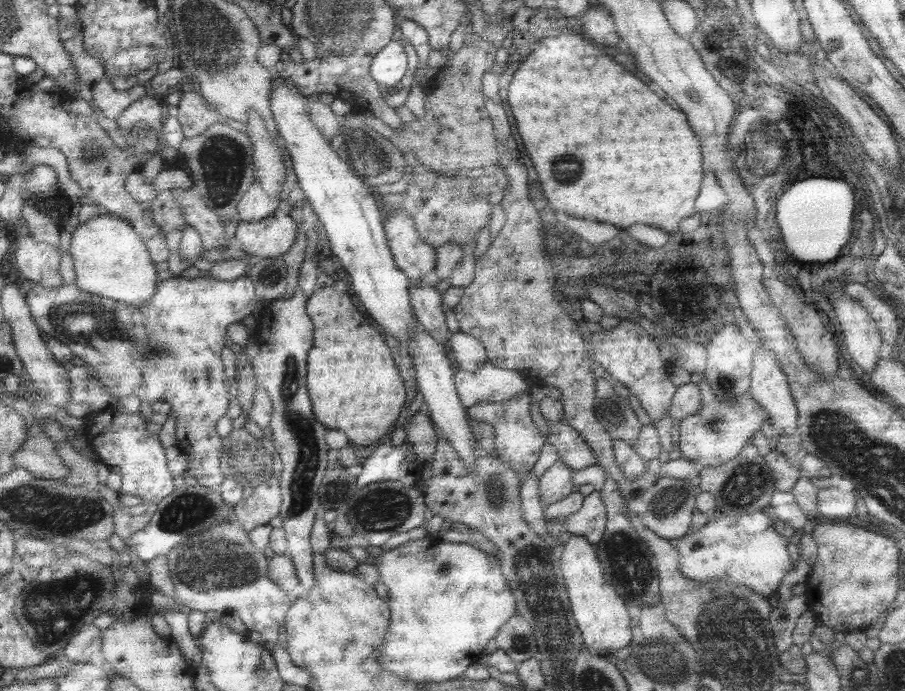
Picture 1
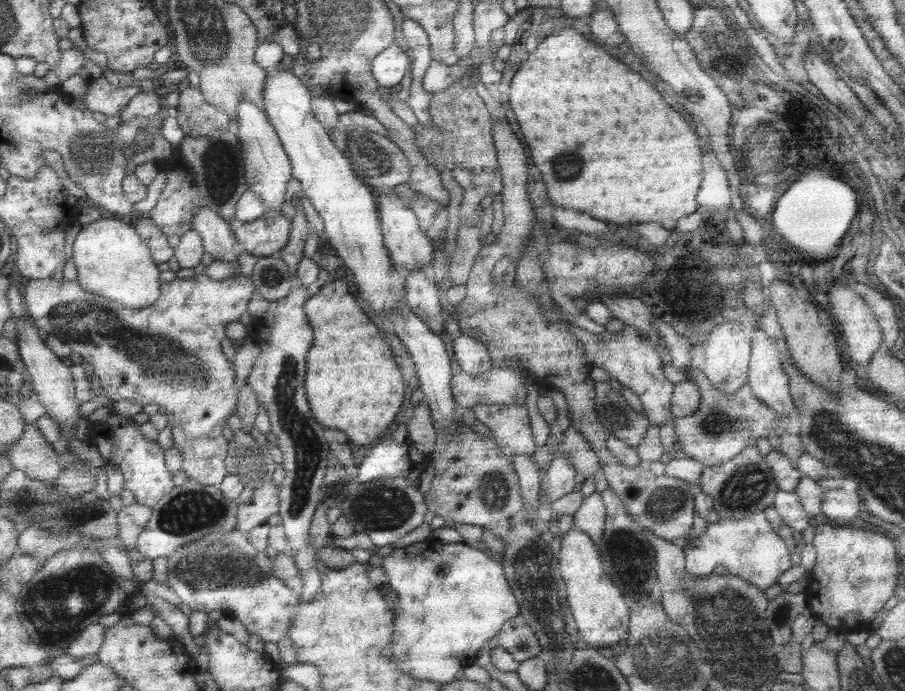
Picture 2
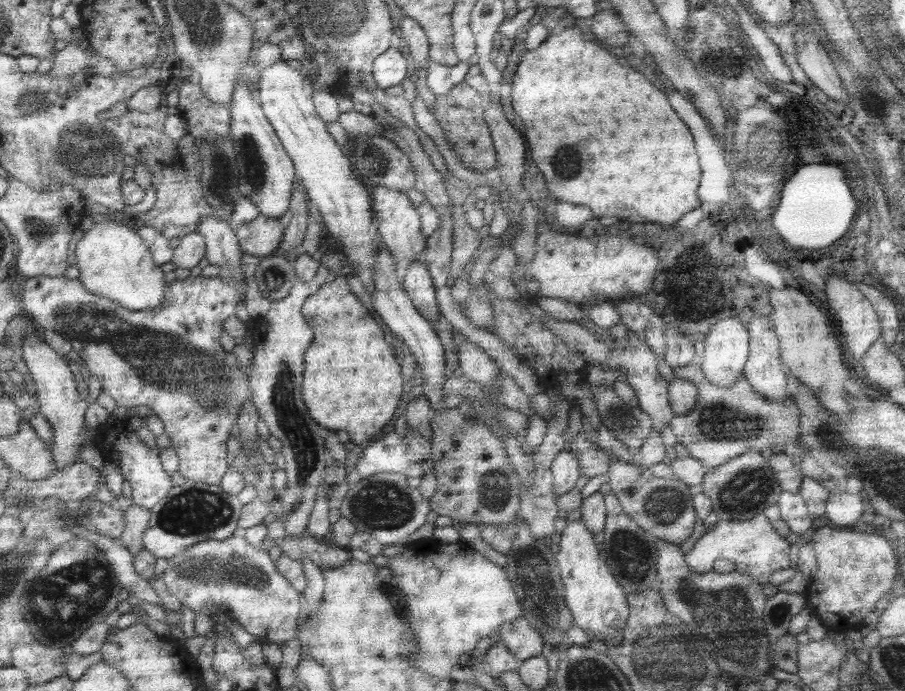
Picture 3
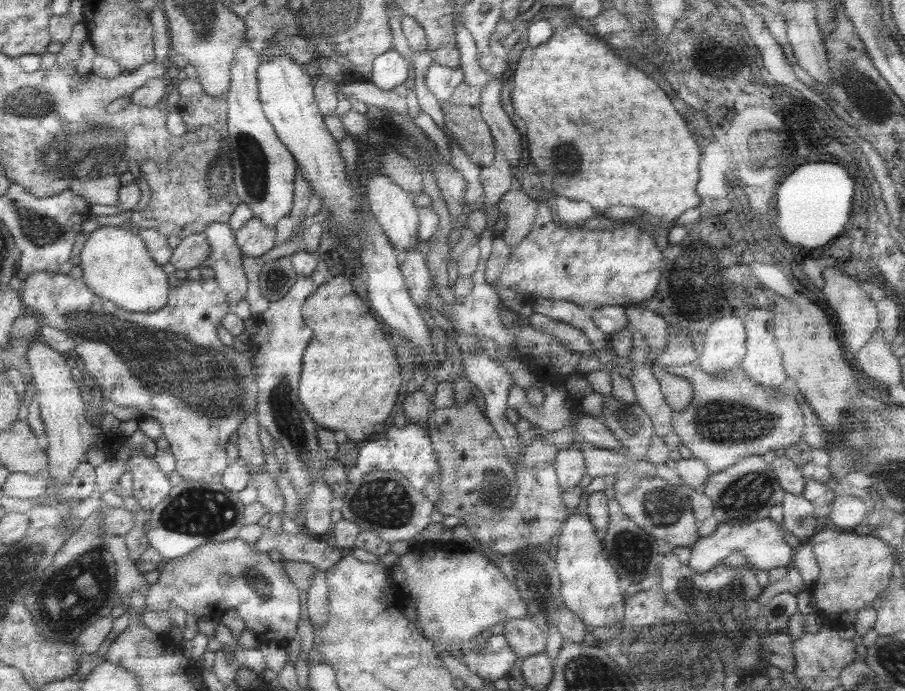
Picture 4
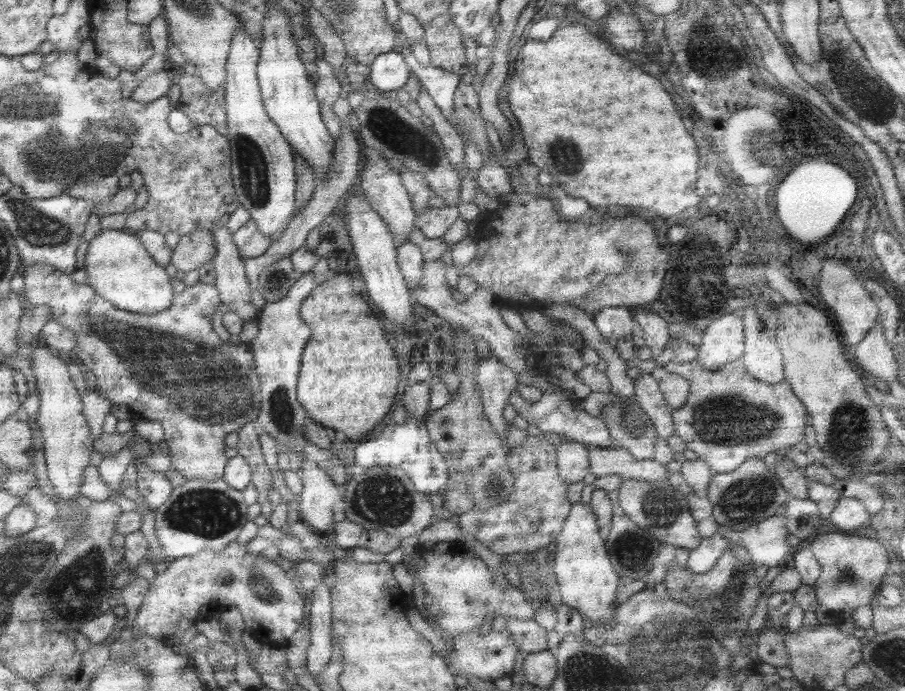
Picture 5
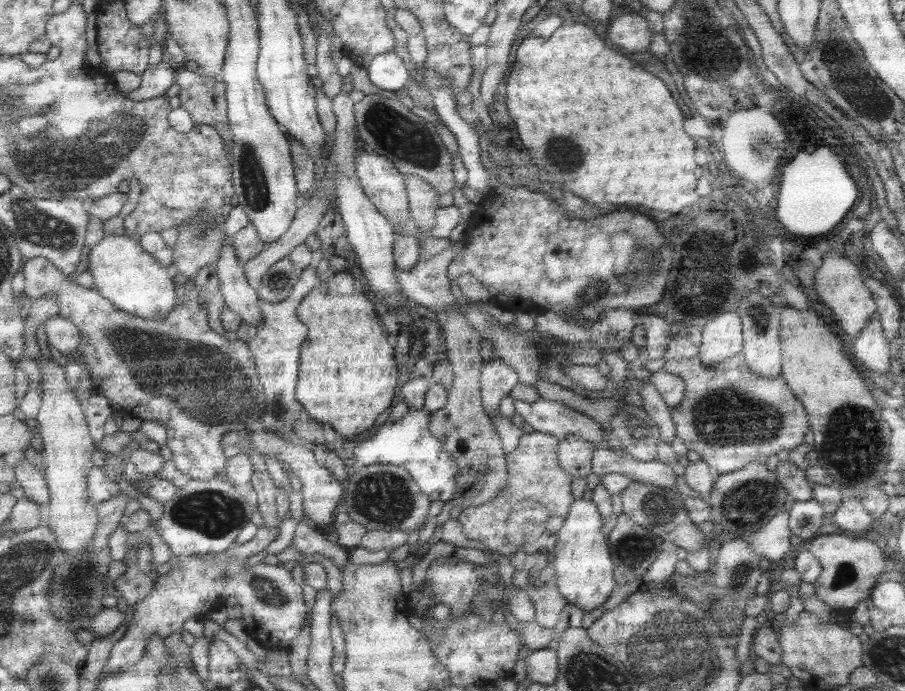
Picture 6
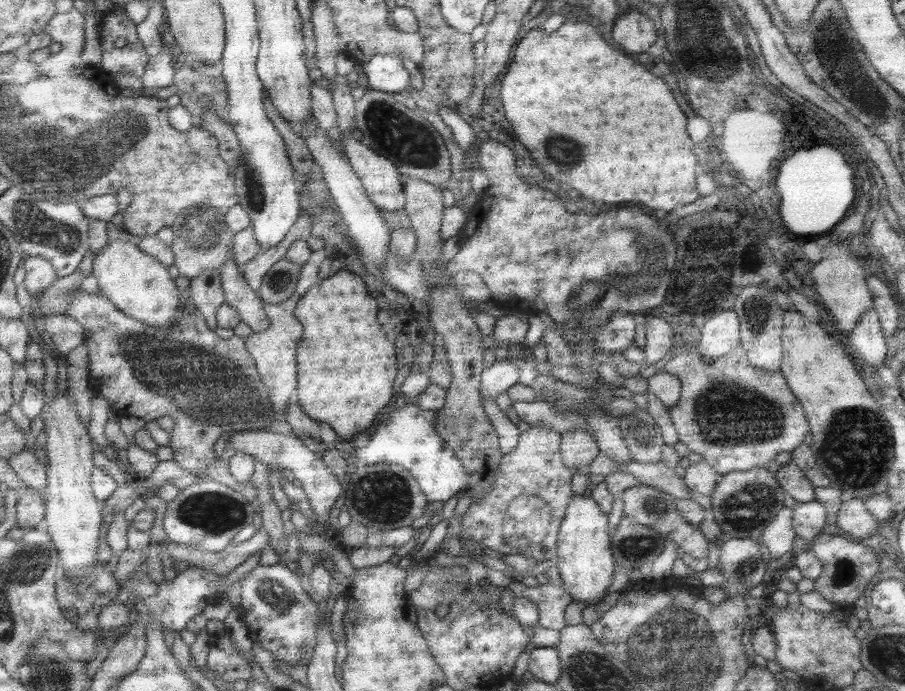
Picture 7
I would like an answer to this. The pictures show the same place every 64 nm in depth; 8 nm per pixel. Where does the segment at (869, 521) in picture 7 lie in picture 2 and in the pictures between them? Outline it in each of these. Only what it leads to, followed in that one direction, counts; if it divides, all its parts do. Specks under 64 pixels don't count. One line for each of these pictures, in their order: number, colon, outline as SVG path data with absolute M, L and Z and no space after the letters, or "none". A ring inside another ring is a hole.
2: M845 478L841 490L825 490L823 502L821 502L821 518L829 518L837 524L847 524L855 520L861 512L861 498L853 492L859 490L859 484L855 480ZM851 492L851 494L849 494Z
3: M845 476L847 492L831 494L825 504L825 518L835 526L851 528L851 524L861 522L863 516L863 500L859 490L863 490L863 480L859 476Z
4: M837 496L829 506L829 516L833 526L841 528L843 532L853 532L855 526L863 524L867 518L867 506L853 496Z
5: M839 498L837 500L837 508L829 514L829 522L839 528L839 532L843 530L845 534L855 534L865 522L869 522L869 512L865 510L865 506L855 500L855 498Z
6: M861 498L843 500L843 502L839 504L839 508L835 510L835 514L833 514L833 524L835 524L843 534L849 534L849 536L853 536L853 538L863 536L865 532L869 532L873 520L875 520L875 518L863 508Z

